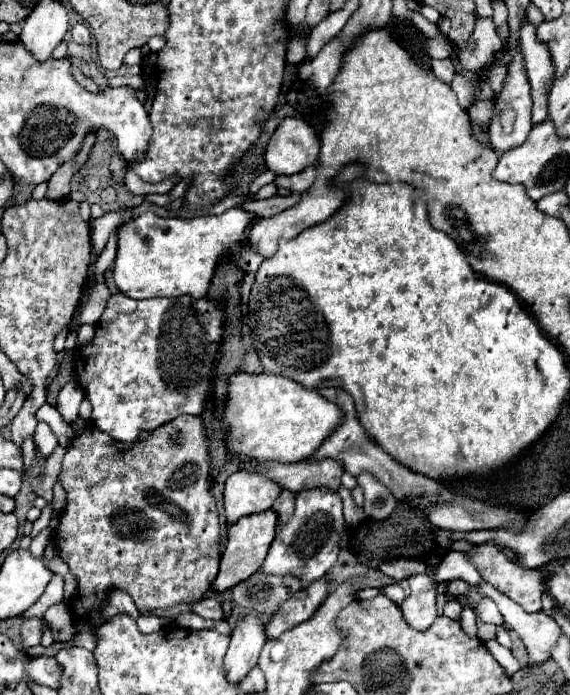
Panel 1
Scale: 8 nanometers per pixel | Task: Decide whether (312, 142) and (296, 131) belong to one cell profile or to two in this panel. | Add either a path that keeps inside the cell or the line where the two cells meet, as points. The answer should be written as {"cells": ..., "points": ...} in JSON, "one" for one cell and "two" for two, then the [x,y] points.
{"cells":"one","points":[[304,136]]}

